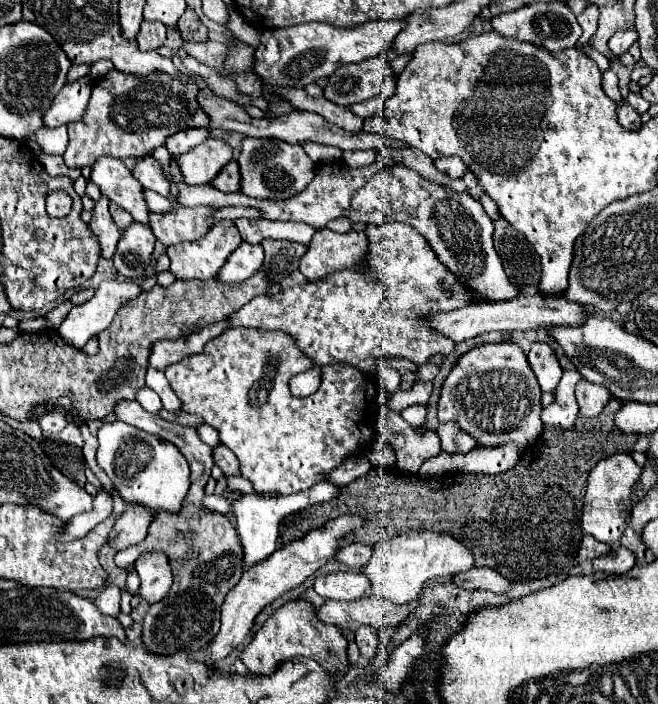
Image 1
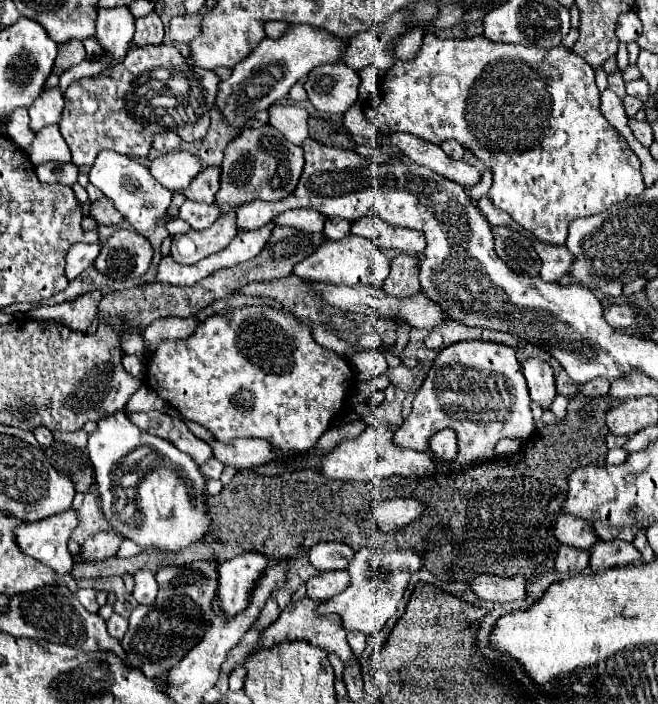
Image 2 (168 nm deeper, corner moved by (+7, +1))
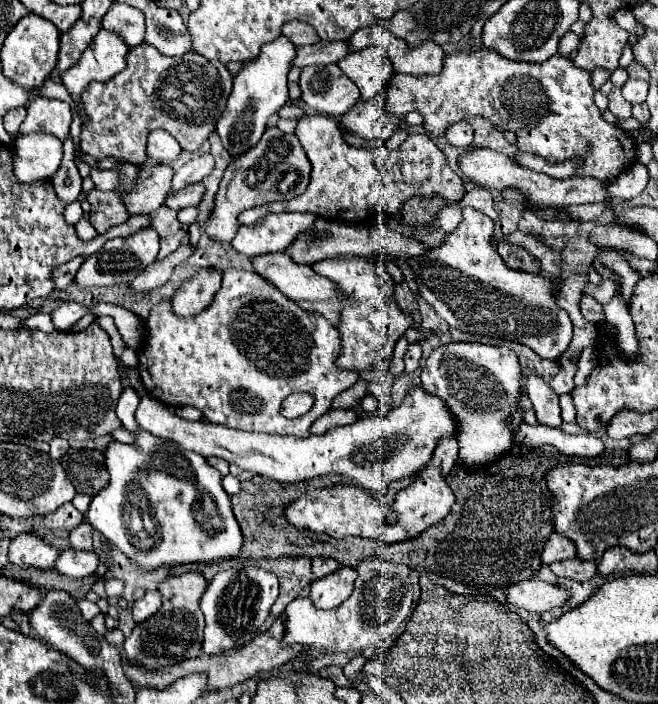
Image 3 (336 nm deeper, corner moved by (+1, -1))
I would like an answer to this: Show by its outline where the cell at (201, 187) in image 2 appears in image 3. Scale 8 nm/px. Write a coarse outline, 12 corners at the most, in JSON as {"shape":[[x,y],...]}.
{"shape":[[201,182],[167,196],[165,206],[181,210],[203,198]]}

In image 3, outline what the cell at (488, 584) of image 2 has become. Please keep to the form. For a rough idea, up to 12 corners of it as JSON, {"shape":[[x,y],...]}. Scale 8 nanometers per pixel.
{"shape":[[541,580],[513,584],[507,600],[537,614],[561,608],[569,592]]}

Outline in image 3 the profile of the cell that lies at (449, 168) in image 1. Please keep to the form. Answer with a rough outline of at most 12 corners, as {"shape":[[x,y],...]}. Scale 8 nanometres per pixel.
{"shape":[[467,120],[447,128],[453,146],[469,146],[473,128]]}

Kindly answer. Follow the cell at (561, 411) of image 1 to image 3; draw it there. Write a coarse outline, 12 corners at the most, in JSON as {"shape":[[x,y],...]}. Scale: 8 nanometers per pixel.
{"shape":[[559,396],[563,422],[575,422],[571,396]]}

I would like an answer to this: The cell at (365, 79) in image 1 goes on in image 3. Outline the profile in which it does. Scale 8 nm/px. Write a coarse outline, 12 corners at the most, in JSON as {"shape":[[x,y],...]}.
{"shape":[[337,64],[303,68],[309,108],[335,118],[359,100]]}

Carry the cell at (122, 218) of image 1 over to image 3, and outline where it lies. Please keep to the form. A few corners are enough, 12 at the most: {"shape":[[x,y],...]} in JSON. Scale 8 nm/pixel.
{"shape":[[85,192],[97,234],[129,218],[117,192]]}

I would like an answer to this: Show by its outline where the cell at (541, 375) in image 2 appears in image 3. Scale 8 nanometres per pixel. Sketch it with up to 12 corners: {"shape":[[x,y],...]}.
{"shape":[[537,374],[525,382],[539,424],[563,424],[559,396]]}

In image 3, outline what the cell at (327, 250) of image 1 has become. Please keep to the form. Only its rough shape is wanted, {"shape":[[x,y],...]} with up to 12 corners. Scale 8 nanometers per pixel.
{"shape":[[367,258],[313,264],[349,296],[339,368],[371,372],[413,324]]}

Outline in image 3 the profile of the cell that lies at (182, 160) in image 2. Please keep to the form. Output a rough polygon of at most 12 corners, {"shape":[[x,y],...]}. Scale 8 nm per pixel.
{"shape":[[141,166],[123,200],[129,216],[155,212],[169,194],[173,168]]}

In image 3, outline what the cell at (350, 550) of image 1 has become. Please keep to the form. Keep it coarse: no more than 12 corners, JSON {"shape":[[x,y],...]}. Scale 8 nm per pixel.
{"shape":[[313,558],[313,578],[335,572],[339,562],[333,558]]}

